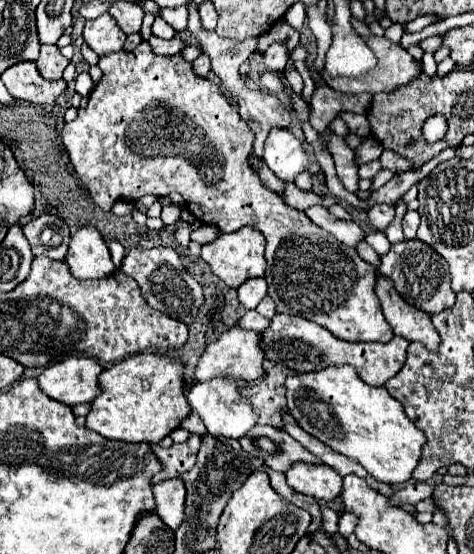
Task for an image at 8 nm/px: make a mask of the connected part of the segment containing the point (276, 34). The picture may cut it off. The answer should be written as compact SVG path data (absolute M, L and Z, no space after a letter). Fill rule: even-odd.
M281 21L281 23L275 23L265 35L261 35L259 37L259 41L257 41L257 51L265 51L269 45L273 45L273 43L285 43L285 49L289 51L289 55L293 53L293 49L295 49L295 45L299 43L299 31L295 31L293 27L289 27L285 21Z

